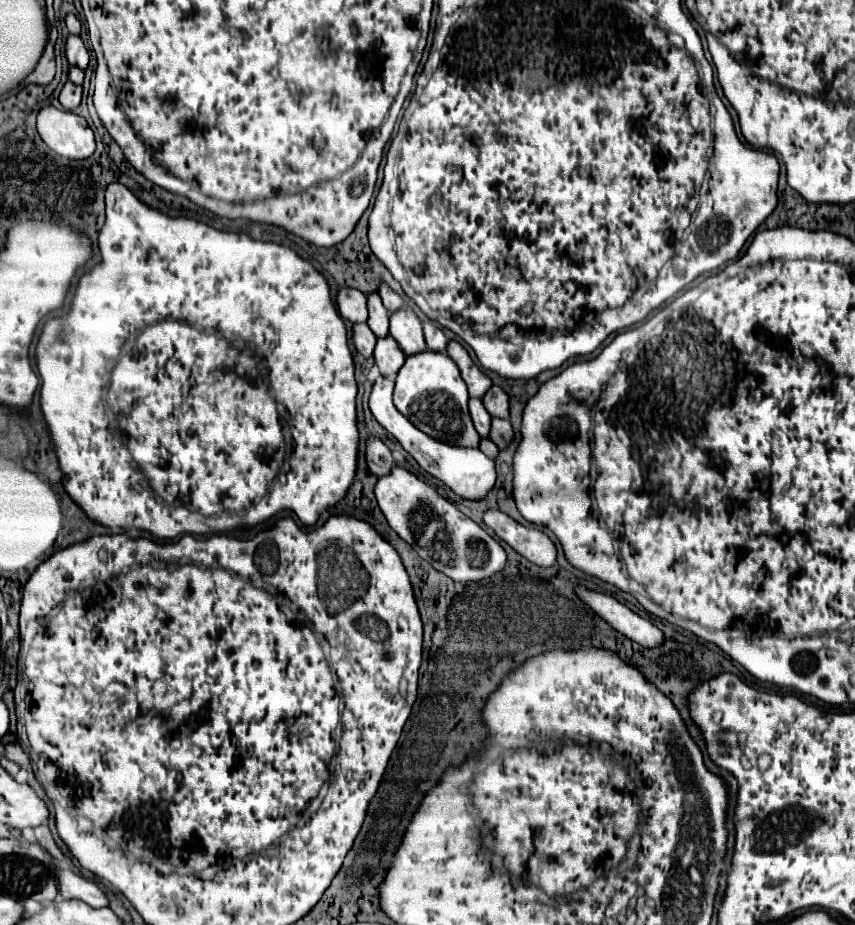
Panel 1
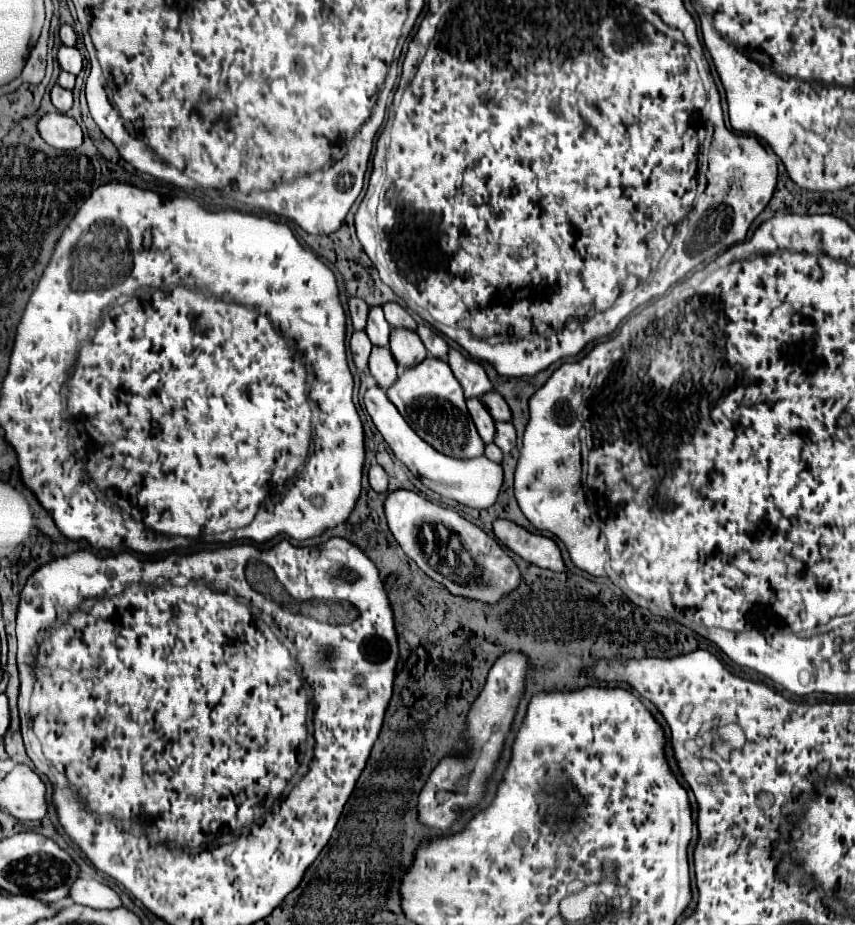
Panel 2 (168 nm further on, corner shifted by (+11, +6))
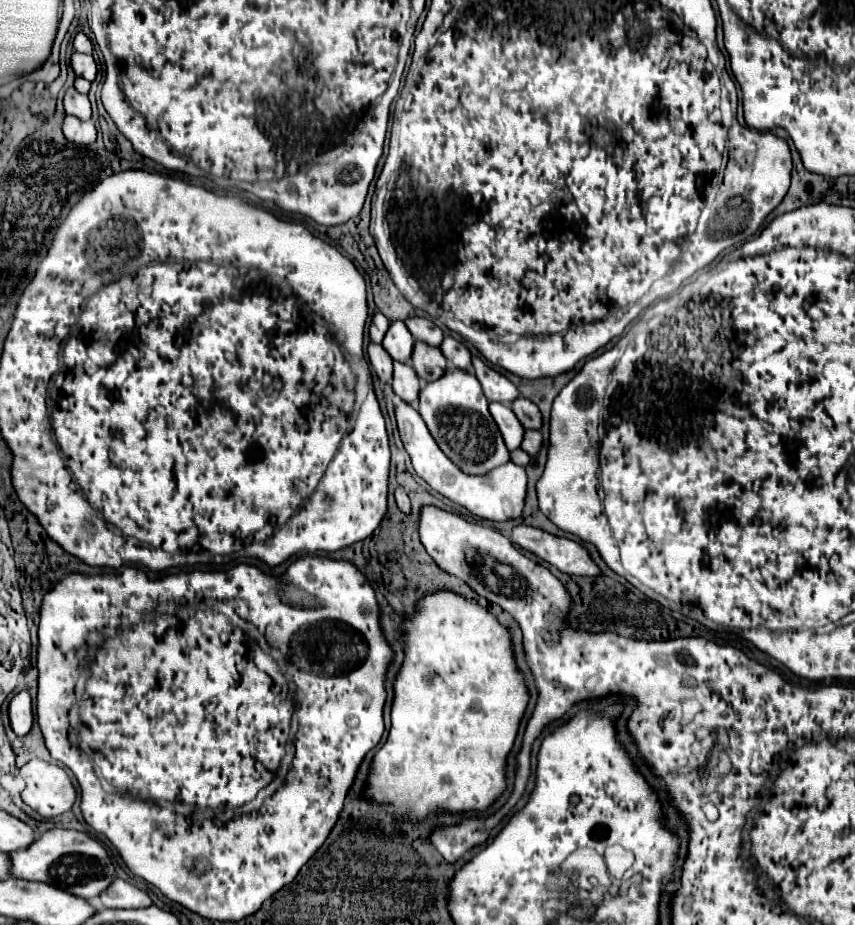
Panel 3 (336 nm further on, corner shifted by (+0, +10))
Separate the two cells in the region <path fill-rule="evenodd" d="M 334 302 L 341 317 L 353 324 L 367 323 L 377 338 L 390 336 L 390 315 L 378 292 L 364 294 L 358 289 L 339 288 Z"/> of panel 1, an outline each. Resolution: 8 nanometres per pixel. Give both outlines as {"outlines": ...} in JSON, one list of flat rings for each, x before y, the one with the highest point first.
{"outlines":[[[348,287,339,288,334,302,337,304,337,310,341,317,353,324,368,322,368,304,367,294]],[[378,292,367,294,368,304,368,327,374,332,377,338,388,338,390,336,390,315,391,313,384,307,382,298]]]}

